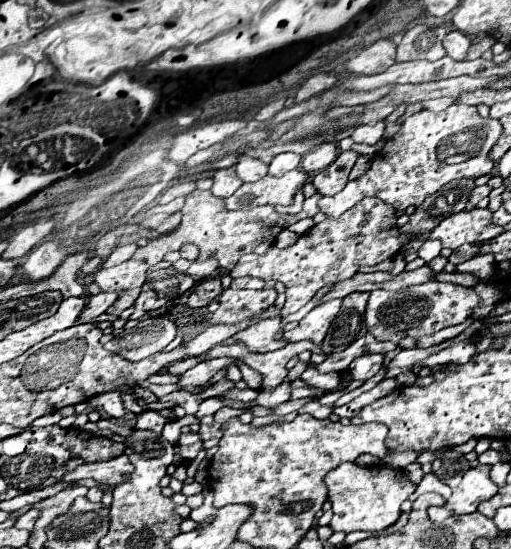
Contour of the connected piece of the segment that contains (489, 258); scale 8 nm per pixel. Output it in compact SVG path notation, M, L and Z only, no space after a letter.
M476 255L474 259L470 259L466 263L460 263L456 267L456 271L460 271L460 273L472 273L472 275L480 277L482 281L486 281L494 273L494 255Z

